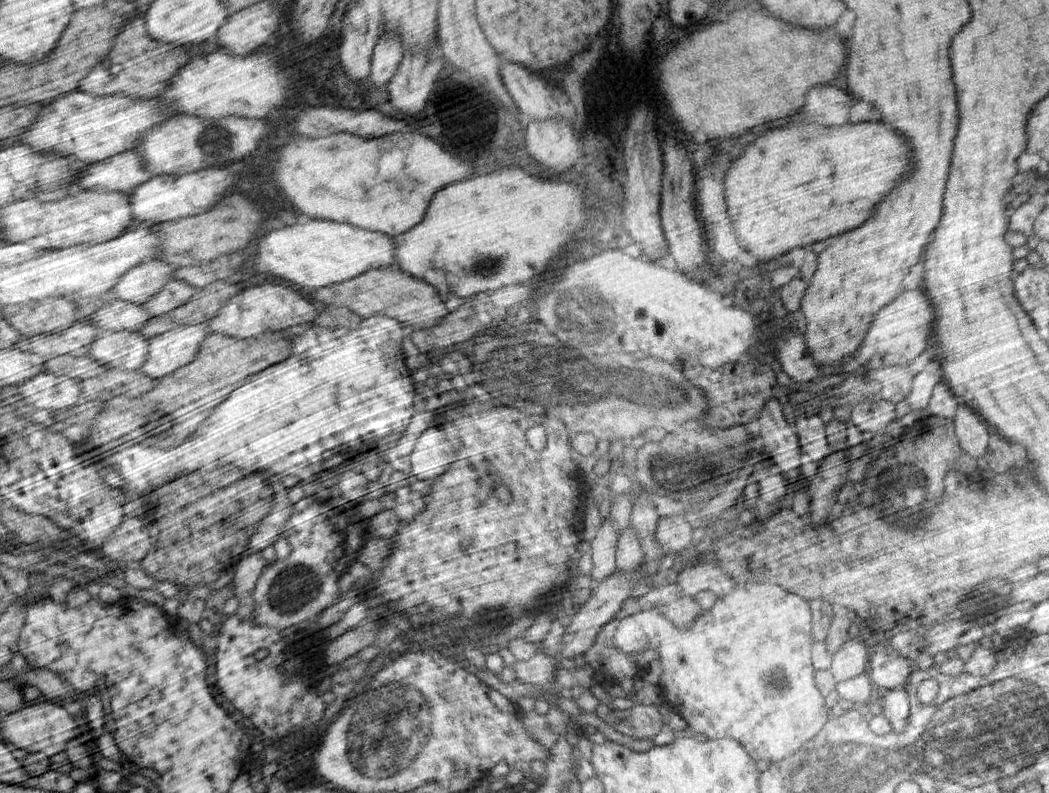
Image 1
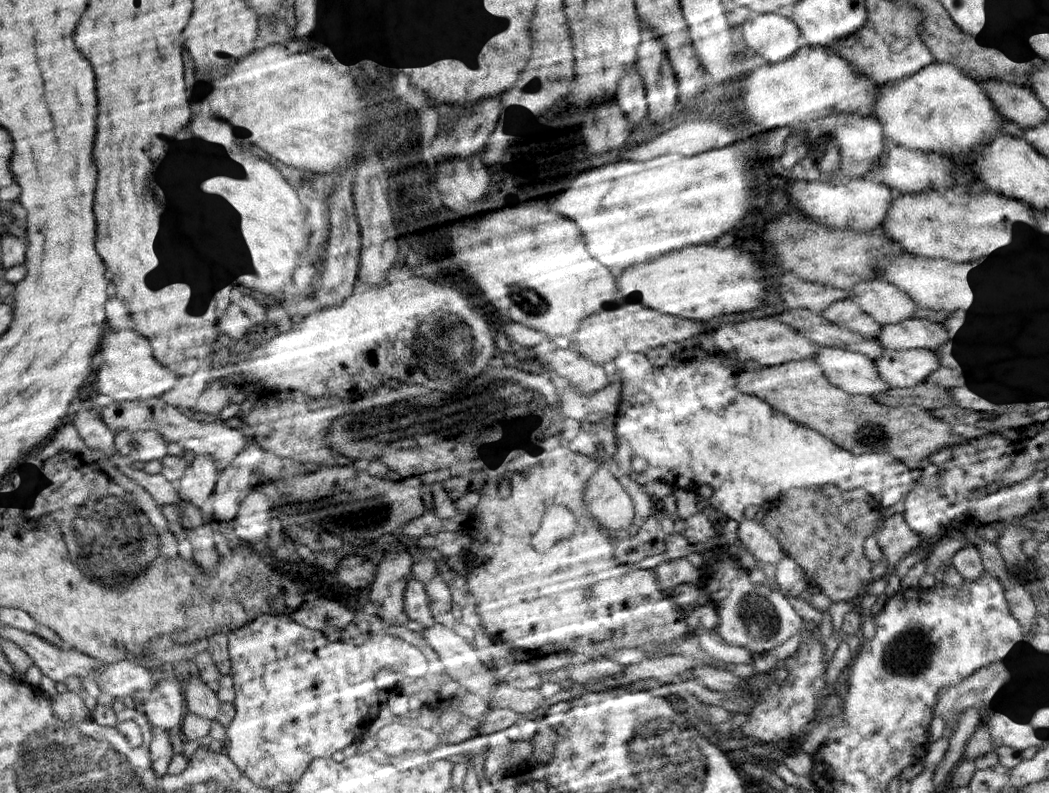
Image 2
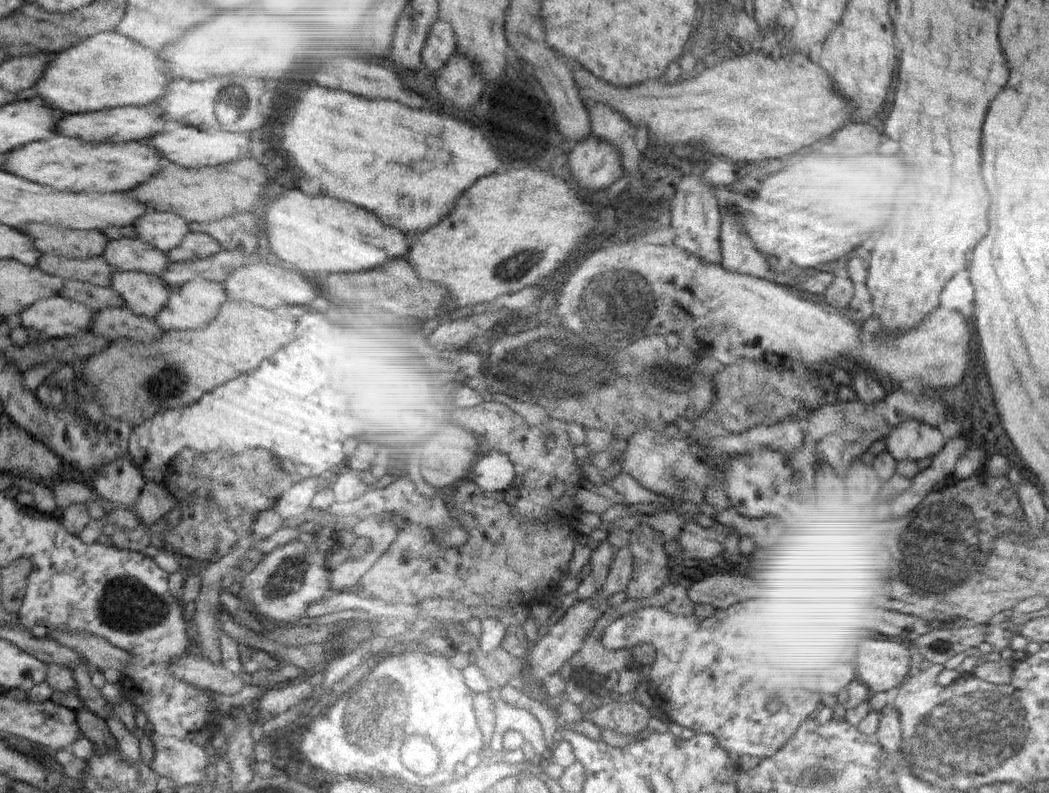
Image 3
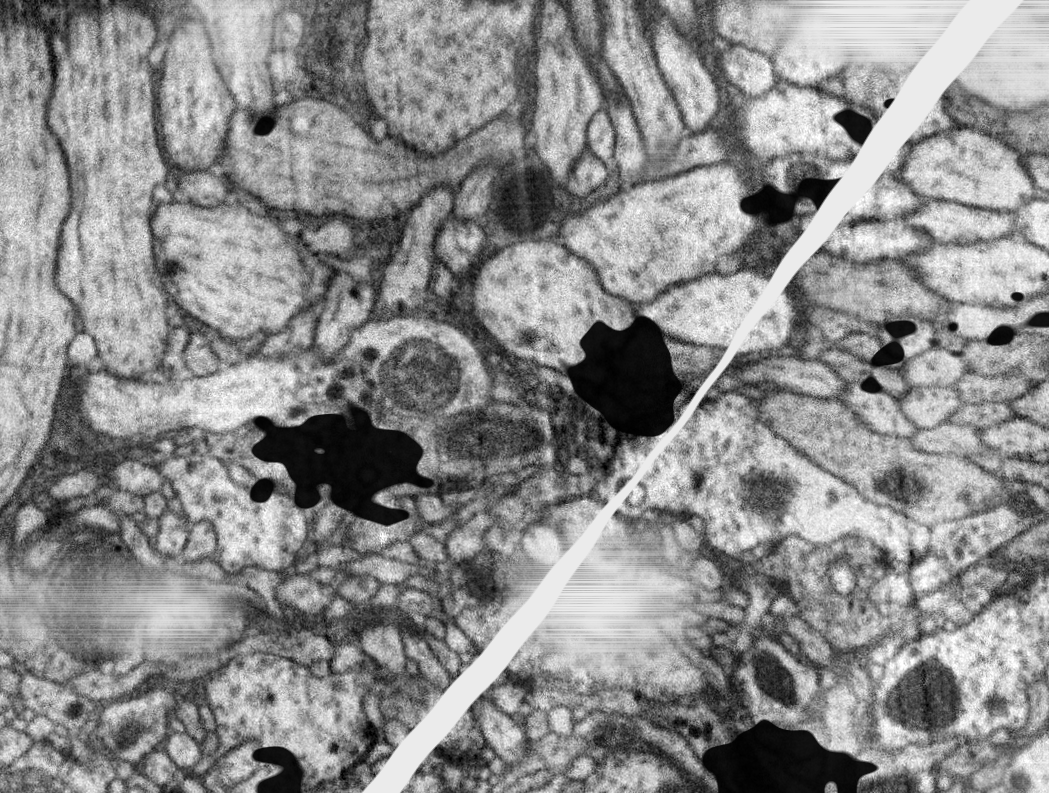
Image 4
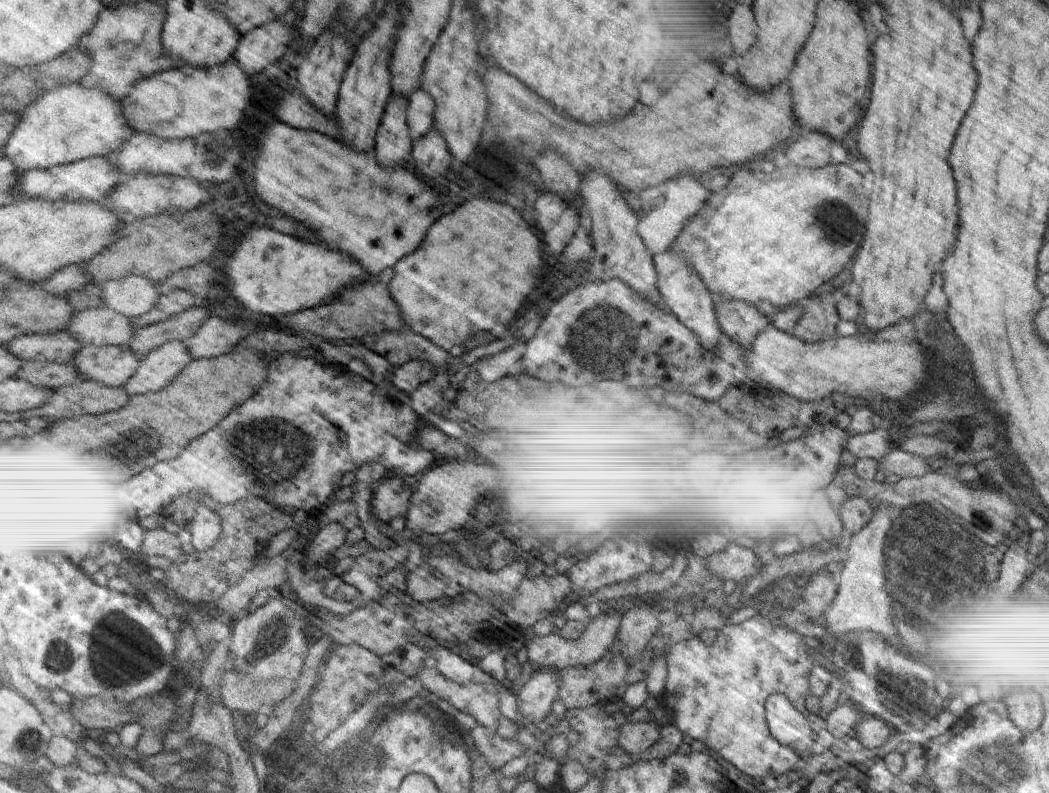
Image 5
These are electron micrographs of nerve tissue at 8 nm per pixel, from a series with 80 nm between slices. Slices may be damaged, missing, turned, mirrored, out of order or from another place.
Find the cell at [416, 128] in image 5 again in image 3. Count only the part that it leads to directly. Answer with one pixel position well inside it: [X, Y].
[441, 46]

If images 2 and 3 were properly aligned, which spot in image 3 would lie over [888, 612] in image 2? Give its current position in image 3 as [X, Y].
[158, 571]

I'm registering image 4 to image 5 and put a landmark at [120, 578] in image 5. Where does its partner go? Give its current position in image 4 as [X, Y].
[932, 625]

